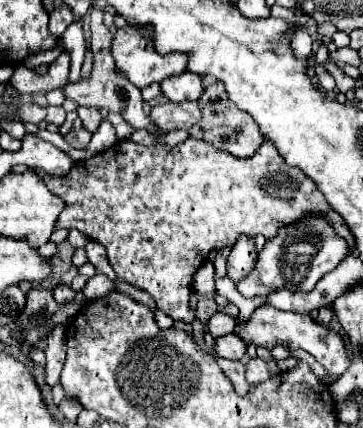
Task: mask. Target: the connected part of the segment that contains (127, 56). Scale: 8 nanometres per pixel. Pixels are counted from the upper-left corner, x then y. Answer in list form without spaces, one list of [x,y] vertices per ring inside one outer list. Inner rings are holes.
[[[126,25],[116,31],[114,43],[112,43],[112,55],[114,55],[116,67],[122,73],[126,73],[128,79],[136,87],[148,87],[150,83],[160,83],[166,77],[174,77],[178,73],[184,73],[186,61],[188,61],[188,57],[184,53],[170,53],[170,55],[156,53],[154,45],[150,45],[150,41],[146,41],[146,37],[142,37],[142,33],[138,33],[138,29],[134,29],[134,25]]]

